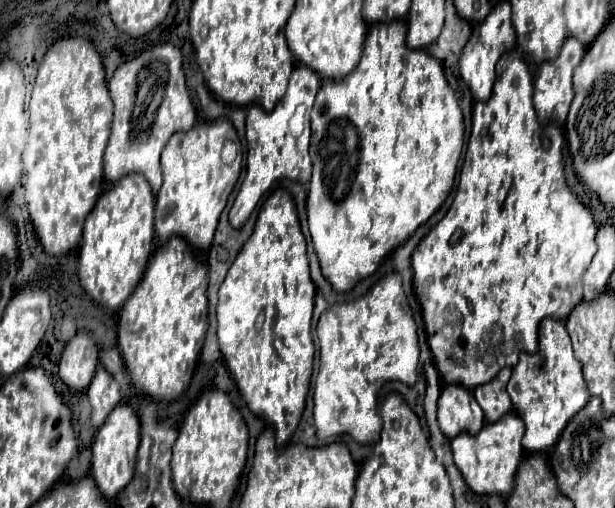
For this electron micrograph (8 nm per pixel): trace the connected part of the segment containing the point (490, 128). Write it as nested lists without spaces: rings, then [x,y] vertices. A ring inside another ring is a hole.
[[[517,50],[507,52],[497,62],[496,72],[497,82],[495,82],[495,88],[491,92],[491,98],[487,102],[475,102],[475,106],[473,106],[471,134],[469,134],[463,166],[459,172],[459,186],[457,186],[455,200],[453,200],[451,208],[447,210],[447,214],[443,216],[443,220],[439,220],[439,224],[435,228],[431,228],[431,232],[419,242],[417,250],[411,256],[413,288],[415,288],[415,296],[421,304],[421,310],[423,310],[423,320],[425,320],[425,328],[429,334],[427,342],[429,342],[429,348],[433,352],[435,366],[447,384],[459,384],[463,388],[475,388],[479,384],[485,384],[501,368],[515,366],[517,358],[519,358],[515,354],[519,354],[519,352],[537,352],[539,322],[543,318],[565,320],[569,316],[571,308],[583,300],[583,276],[585,276],[585,272],[587,272],[587,268],[589,268],[589,264],[597,252],[597,244],[595,244],[597,224],[593,220],[593,212],[567,188],[565,172],[563,172],[563,154],[561,154],[563,132],[553,122],[551,122],[551,126],[539,122],[537,112],[533,108],[533,100],[531,100],[533,76],[529,72],[529,66],[527,66],[523,54]],[[543,138],[547,138],[549,142],[545,144]]]

